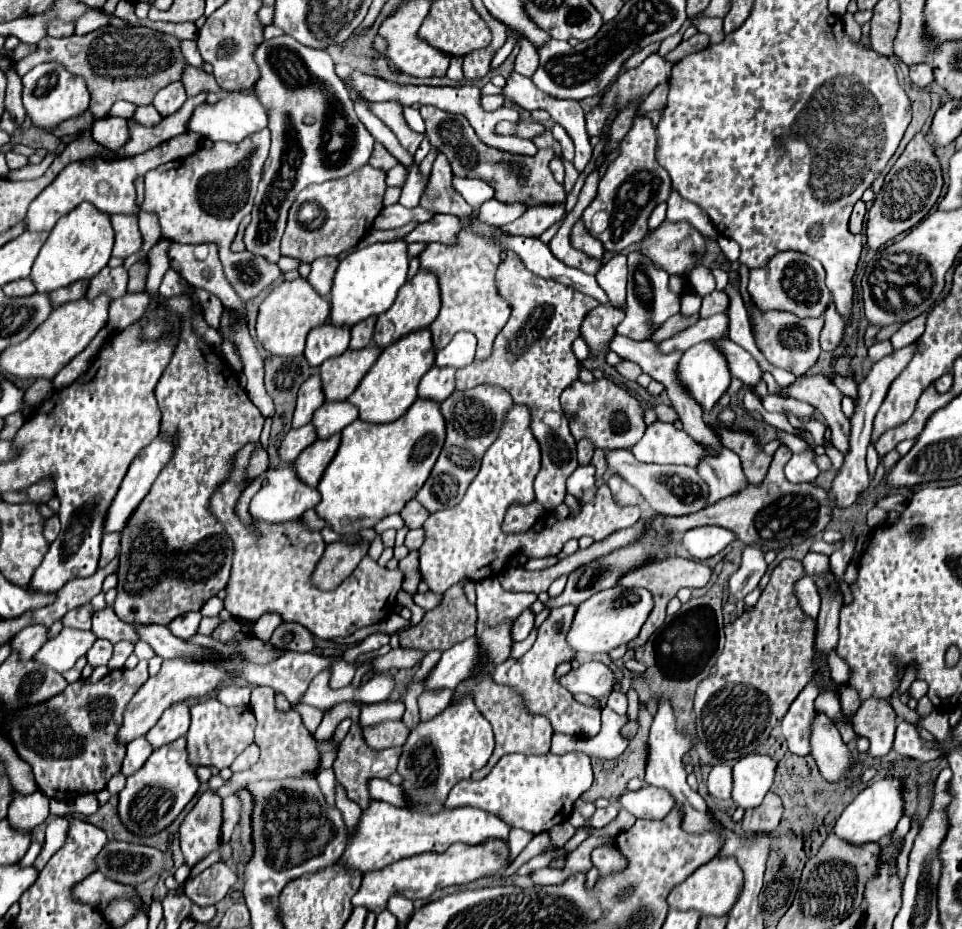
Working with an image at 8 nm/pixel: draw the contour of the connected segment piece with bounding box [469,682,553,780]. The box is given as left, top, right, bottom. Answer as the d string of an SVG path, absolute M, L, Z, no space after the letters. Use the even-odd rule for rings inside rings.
M495 682L473 684L473 690L469 690L469 694L473 694L479 712L493 726L493 734L495 734L495 742L497 742L495 750L493 750L493 756L489 758L489 762L485 764L485 768L481 768L481 770L475 772L475 780L485 778L491 772L491 768L499 762L499 758L505 756L505 754L523 752L523 754L531 756L531 754L547 754L549 752L549 748L551 748L551 736L553 736L549 720L543 718L543 716L531 716L525 710L525 704L519 698L519 694L513 692L509 686L501 686L501 684L495 684Z

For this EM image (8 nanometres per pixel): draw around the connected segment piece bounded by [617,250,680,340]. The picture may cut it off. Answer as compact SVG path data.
M639 250L629 252L627 260L629 260L627 310L625 310L625 320L617 326L617 334L629 336L633 340L645 340L669 316L680 312L680 298L669 290L669 274L665 274L665 270L657 270L657 266L653 266L653 262L649 262L649 258L645 258Z

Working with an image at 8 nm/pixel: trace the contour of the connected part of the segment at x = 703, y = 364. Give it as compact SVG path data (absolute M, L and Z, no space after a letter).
M701 342L683 352L677 366L677 378L687 386L685 390L689 390L691 398L709 412L725 394L731 374L723 354L713 342Z

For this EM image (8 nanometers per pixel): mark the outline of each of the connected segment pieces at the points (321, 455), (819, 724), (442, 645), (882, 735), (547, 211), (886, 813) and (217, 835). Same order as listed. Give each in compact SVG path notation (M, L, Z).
M335 434L327 440L315 440L309 448L301 452L301 456L293 462L295 464L295 474L299 474L299 480L305 482L307 486L317 486L323 470L331 462L331 458L337 452L341 436Z
M815 712L811 720L809 744L811 756L827 780L837 782L847 776L849 768L853 766L853 756L841 740L837 728L833 728L833 722L823 712Z
M461 580L457 584L453 584L445 594L443 600L437 608L433 608L431 612L425 612L423 620L417 626L411 626L407 630L401 632L401 648L413 648L413 650L421 650L421 652L429 652L429 650L449 650L449 646L463 642L467 638L471 638L475 634L475 620L477 620L477 612L475 606L471 606L465 598L465 590L463 586L471 582L471 580Z
M871 698L863 702L851 722L854 731L864 731L865 737L871 740L871 748L867 752L871 758L881 758L891 750L895 736L895 712L887 700Z
M565 202L537 204L537 206L531 206L515 222L501 226L501 230L509 232L509 234L517 234L517 236L541 236L553 224L563 222L565 220L565 214L567 214Z
M879 780L867 786L863 792L857 794L857 798L843 810L835 824L837 838L861 846L867 842L879 842L881 838L889 836L899 818L903 814L903 800L901 800L901 782L899 780Z
M207 790L199 796L193 810L181 822L181 852L185 856L185 864L193 868L199 860L203 860L211 852L219 852L221 860L227 862L233 854L231 844L221 842L221 798L215 790Z

